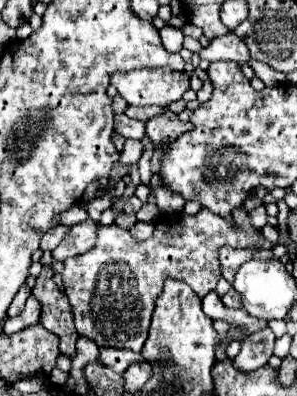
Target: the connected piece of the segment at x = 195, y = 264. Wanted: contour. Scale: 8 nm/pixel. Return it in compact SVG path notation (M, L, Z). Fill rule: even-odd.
M207 208L199 210L195 216L183 212L163 216L159 218L153 236L143 242L137 242L129 230L123 230L117 224L99 224L95 248L63 262L61 276L75 314L75 328L97 346L139 352L147 338L155 298L161 294L165 278L183 280L199 298L203 298L207 292L215 290L215 284L221 278L217 250L225 244L231 248L247 248L251 244L259 244L261 248L273 246L259 230L251 228L243 208L233 212L233 220L225 220Z

